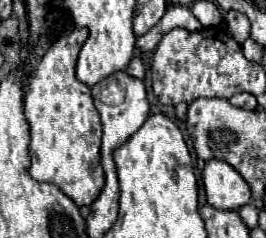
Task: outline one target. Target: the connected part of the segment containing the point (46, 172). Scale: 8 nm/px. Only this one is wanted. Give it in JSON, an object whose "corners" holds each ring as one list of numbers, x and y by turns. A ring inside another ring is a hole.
{"corners":[[74,29,70,35,58,37,52,47,46,51,42,61,36,65,32,79,30,79,30,91,26,95,24,103,24,115,30,127,30,175,36,181,54,183,62,193,66,193,78,207,92,205,98,193,104,187,104,171,100,165,100,143,102,143,102,125,100,115,92,103,90,87,78,81,76,77,76,59,80,53,80,47,88,39,88,29]]}

